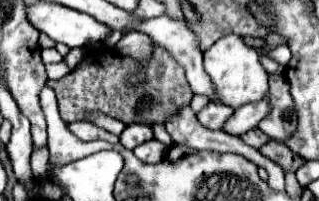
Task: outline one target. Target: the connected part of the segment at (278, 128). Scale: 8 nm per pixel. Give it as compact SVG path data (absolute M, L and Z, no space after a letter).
M269 76L269 80L273 80L269 90L273 110L271 116L259 122L259 130L265 132L271 140L285 142L297 132L297 110L293 106L285 76Z

